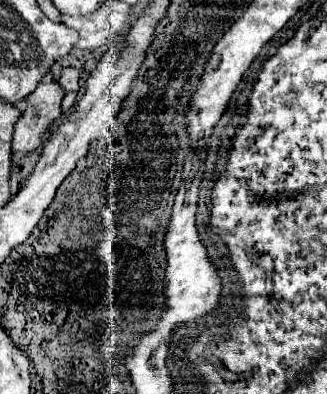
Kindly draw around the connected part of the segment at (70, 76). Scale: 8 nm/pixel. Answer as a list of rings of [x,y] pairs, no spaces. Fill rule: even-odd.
[[[63,67],[61,69],[61,77],[59,77],[61,87],[65,89],[65,93],[69,91],[79,91],[79,71],[75,67]]]

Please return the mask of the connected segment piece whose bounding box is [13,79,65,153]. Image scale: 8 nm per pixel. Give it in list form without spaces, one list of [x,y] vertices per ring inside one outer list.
[[[47,79],[37,85],[37,89],[25,99],[25,111],[15,123],[13,149],[31,153],[45,141],[45,133],[61,115],[63,89],[57,81]]]

